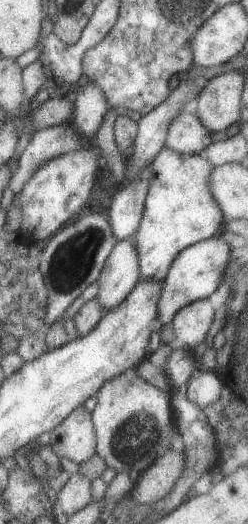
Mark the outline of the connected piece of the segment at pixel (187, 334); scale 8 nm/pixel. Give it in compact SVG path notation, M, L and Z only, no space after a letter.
M208 298L184 304L171 319L175 343L197 350L212 323L213 312Z

